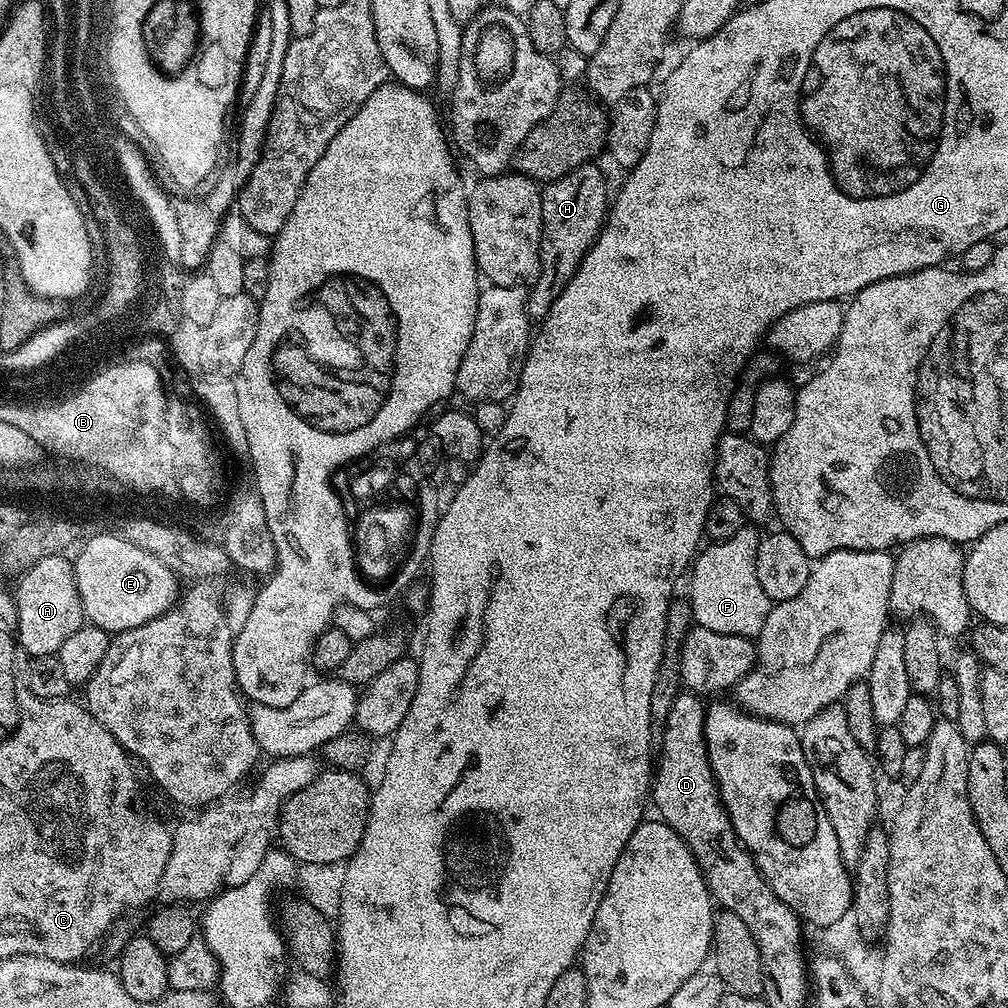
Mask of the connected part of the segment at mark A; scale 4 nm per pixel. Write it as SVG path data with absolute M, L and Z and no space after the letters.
M64 554L42 558L19 577L20 585L14 588L14 632L19 647L23 651L25 648L29 657L59 653L62 642L66 642L66 638L70 638L70 634L77 632L85 623L84 607L80 604L76 585L76 570L73 561L67 558Z

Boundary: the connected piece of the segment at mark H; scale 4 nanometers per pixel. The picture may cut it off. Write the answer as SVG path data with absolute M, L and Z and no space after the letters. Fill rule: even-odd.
M596 166L574 168L557 180L543 185L540 202L542 222L540 223L540 273L531 281L526 292L526 307L529 317L543 318L552 309L556 295L566 280L566 273L577 263L578 258L592 246L600 234L610 207L610 192L604 189L604 176Z

